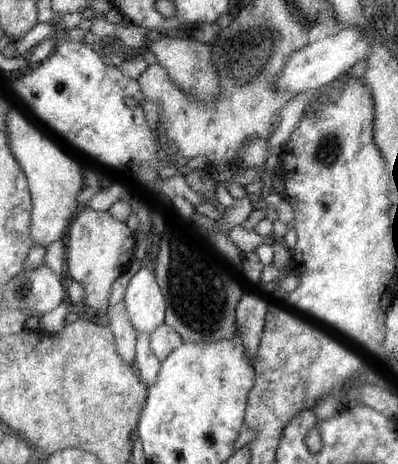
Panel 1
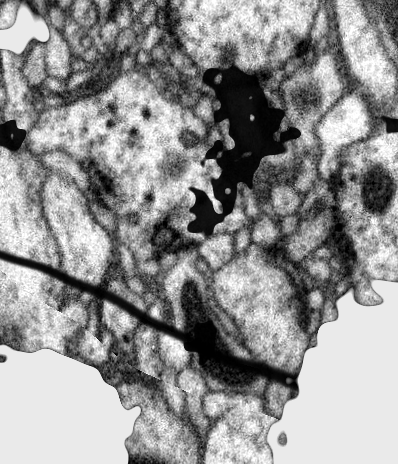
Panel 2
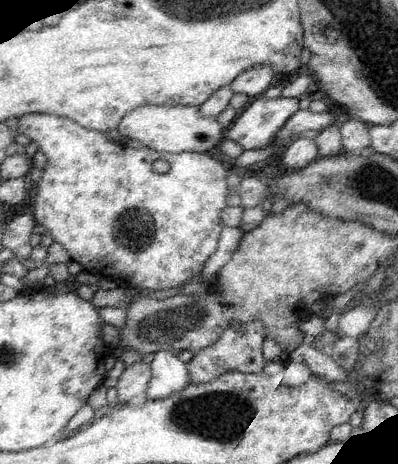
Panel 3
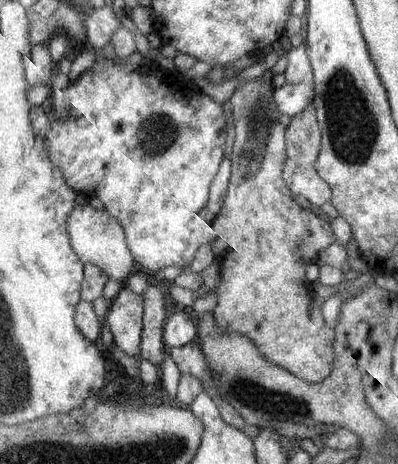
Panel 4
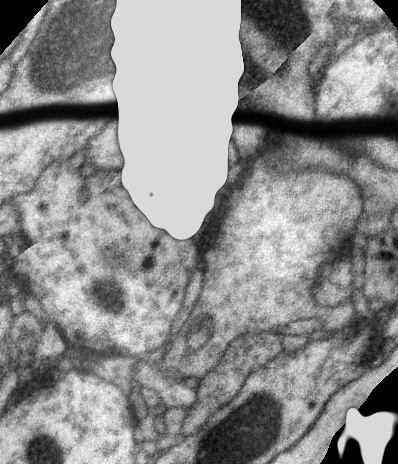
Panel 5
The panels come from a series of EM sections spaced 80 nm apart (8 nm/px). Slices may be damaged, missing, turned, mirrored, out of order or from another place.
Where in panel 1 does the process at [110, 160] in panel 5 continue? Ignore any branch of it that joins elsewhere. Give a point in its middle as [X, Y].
[57, 182]

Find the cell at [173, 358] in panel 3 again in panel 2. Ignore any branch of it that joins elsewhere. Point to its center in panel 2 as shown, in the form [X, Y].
[352, 120]

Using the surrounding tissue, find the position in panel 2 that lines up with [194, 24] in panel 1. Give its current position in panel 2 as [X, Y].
[253, 66]

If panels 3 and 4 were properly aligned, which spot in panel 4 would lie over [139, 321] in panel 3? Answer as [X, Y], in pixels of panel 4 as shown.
[242, 89]

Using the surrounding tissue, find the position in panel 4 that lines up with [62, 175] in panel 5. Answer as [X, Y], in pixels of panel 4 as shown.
[80, 191]

